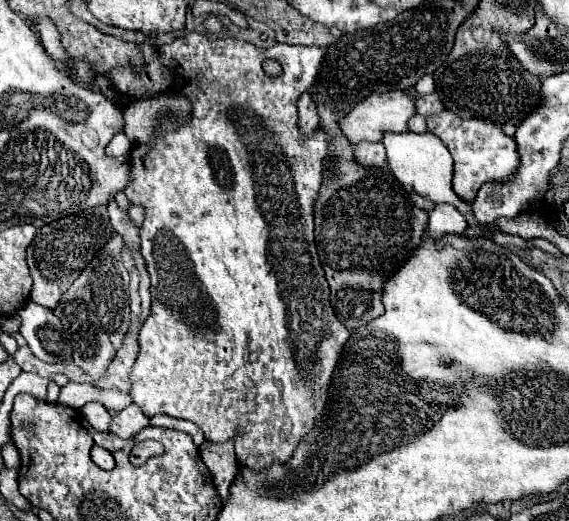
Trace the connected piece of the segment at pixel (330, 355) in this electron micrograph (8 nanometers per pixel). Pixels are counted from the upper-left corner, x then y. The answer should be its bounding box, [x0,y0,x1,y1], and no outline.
[124,34,350,472]

